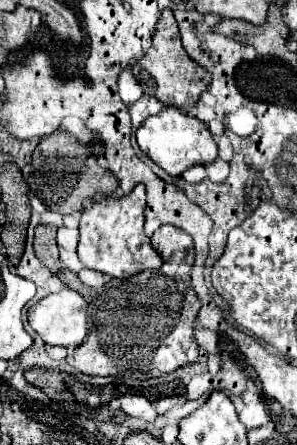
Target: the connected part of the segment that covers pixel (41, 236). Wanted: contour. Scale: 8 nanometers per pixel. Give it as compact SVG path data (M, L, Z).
M39 225L35 231L35 241L33 241L33 249L37 259L51 269L51 273L55 271L65 271L65 269L57 269L59 265L59 251L57 251L57 239L55 239L57 227L55 225Z

